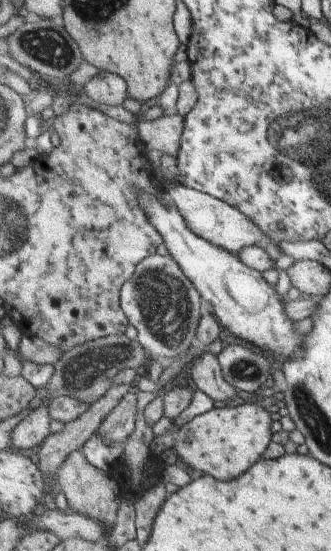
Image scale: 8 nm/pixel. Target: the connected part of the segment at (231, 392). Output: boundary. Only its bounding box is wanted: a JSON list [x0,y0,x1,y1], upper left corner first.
[192,352,243,402]

